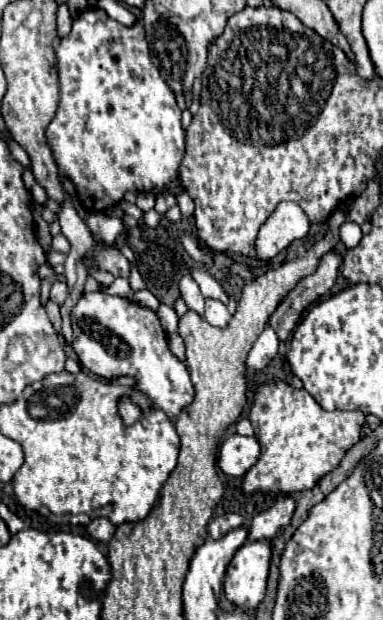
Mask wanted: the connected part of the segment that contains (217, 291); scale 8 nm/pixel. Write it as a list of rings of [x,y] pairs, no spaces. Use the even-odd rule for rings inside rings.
[[[199,269],[189,270],[189,274],[199,285],[199,288],[205,298],[213,298],[227,305],[229,296],[223,286],[218,283],[210,274]]]

